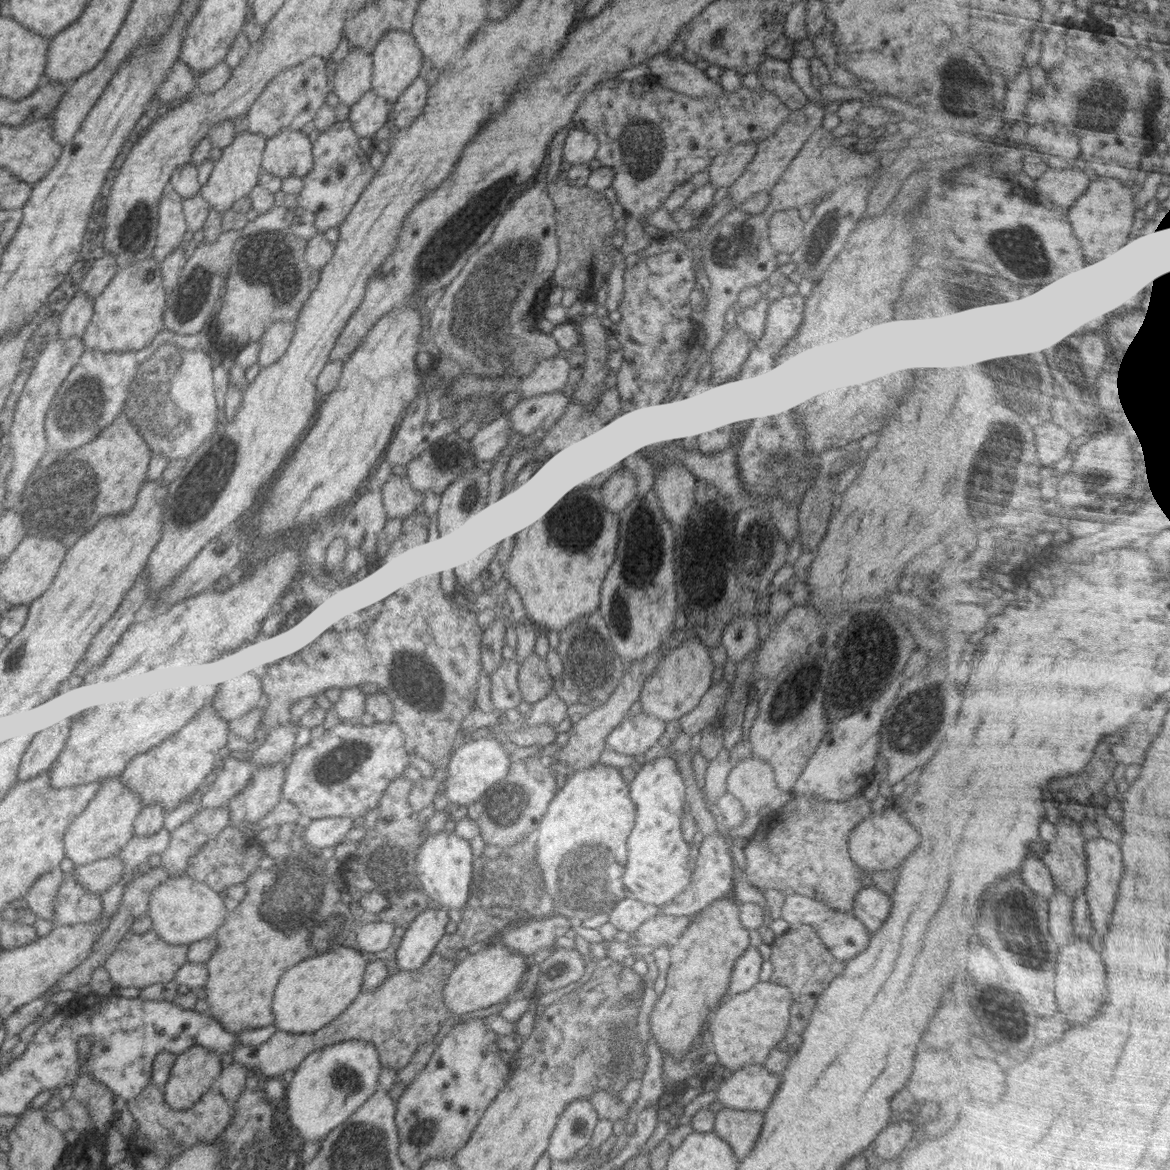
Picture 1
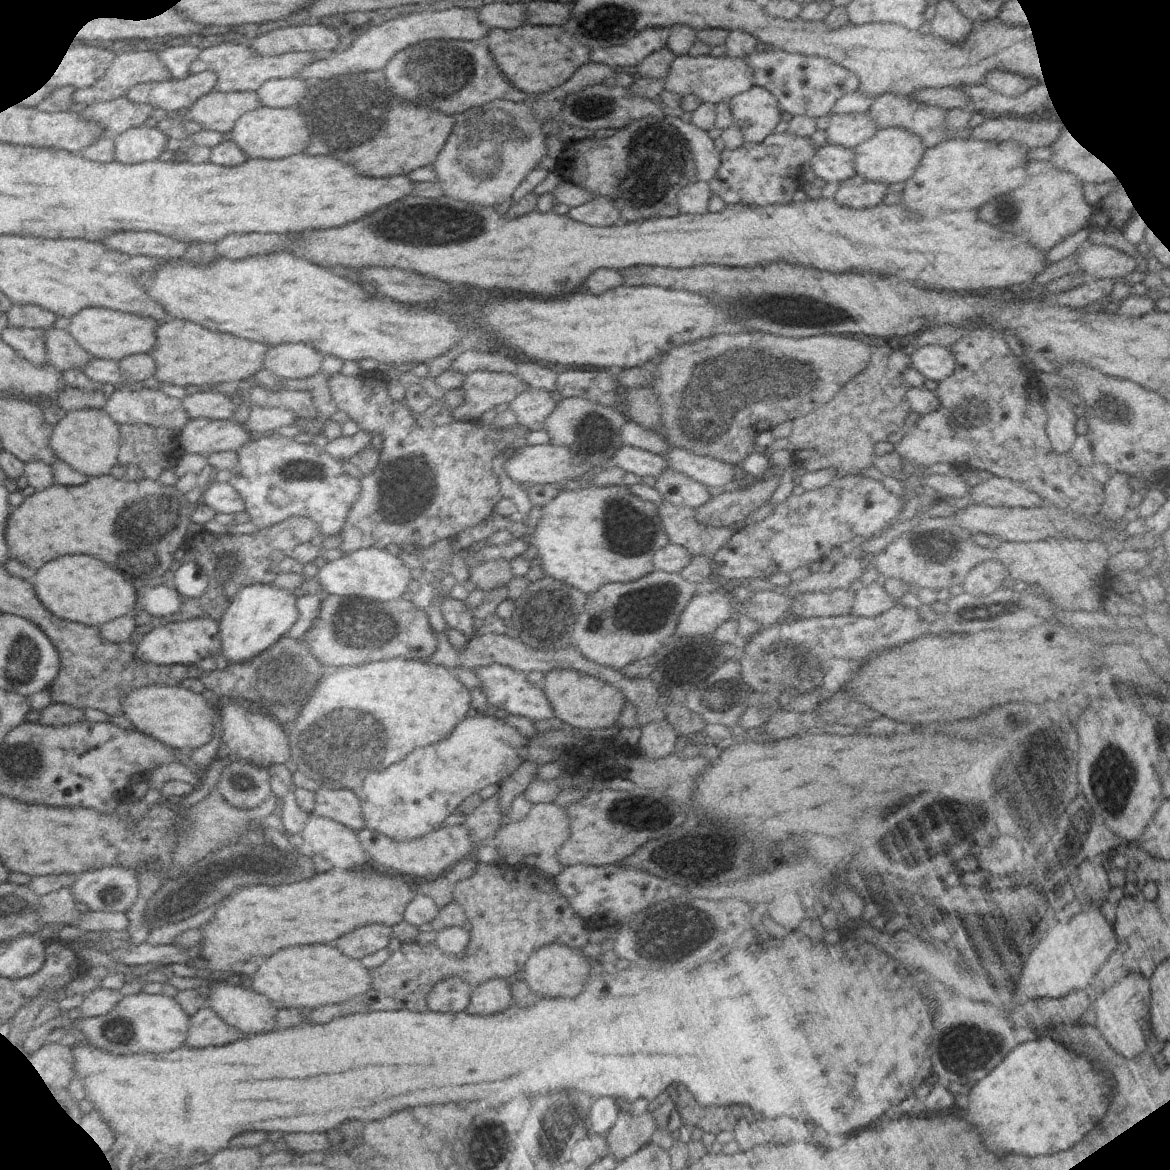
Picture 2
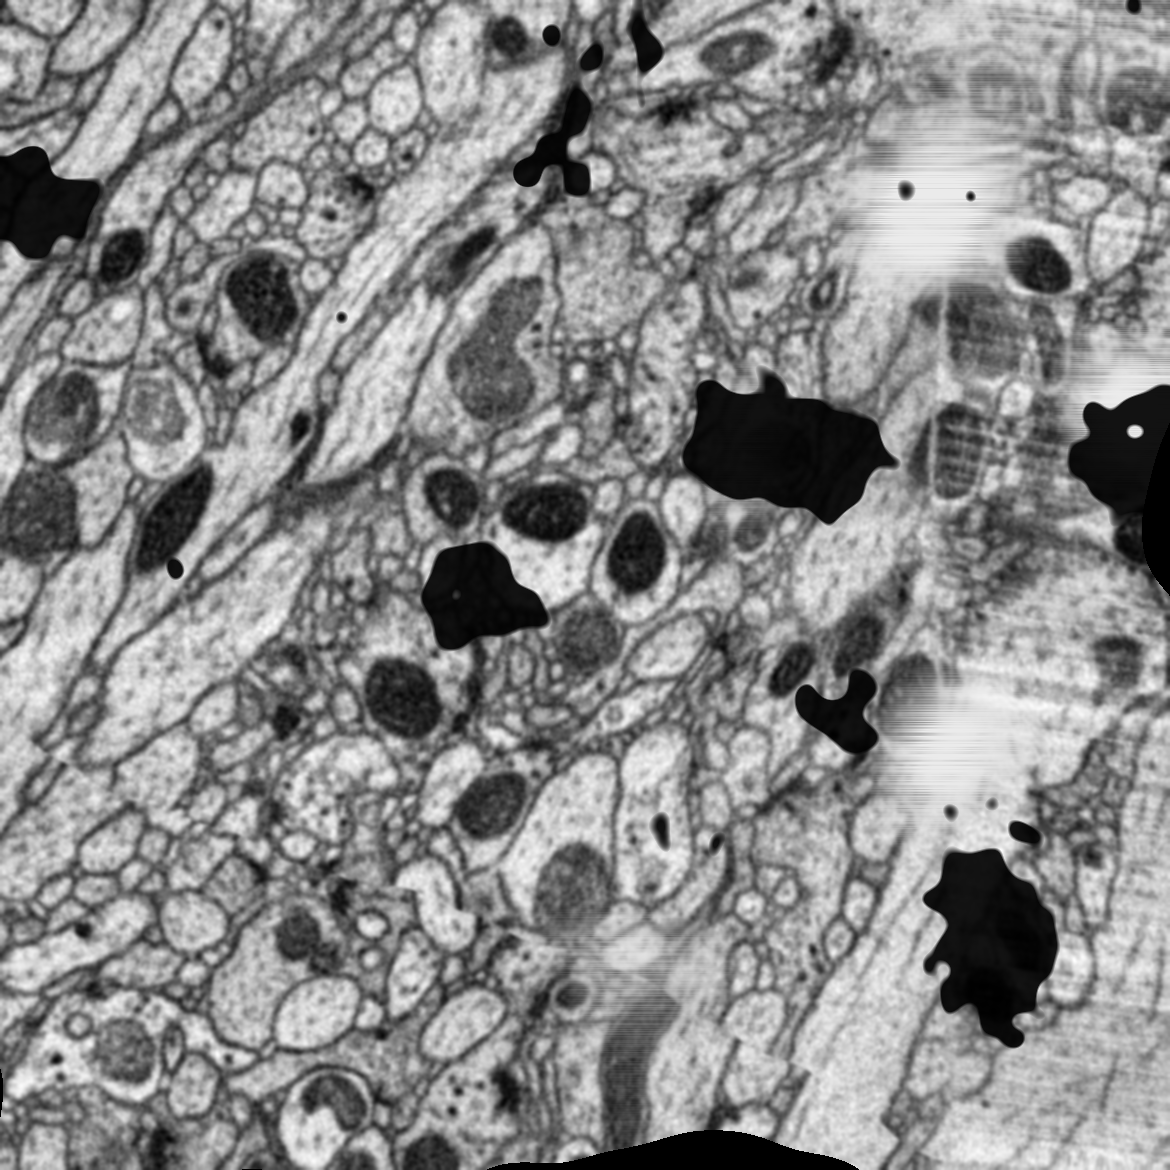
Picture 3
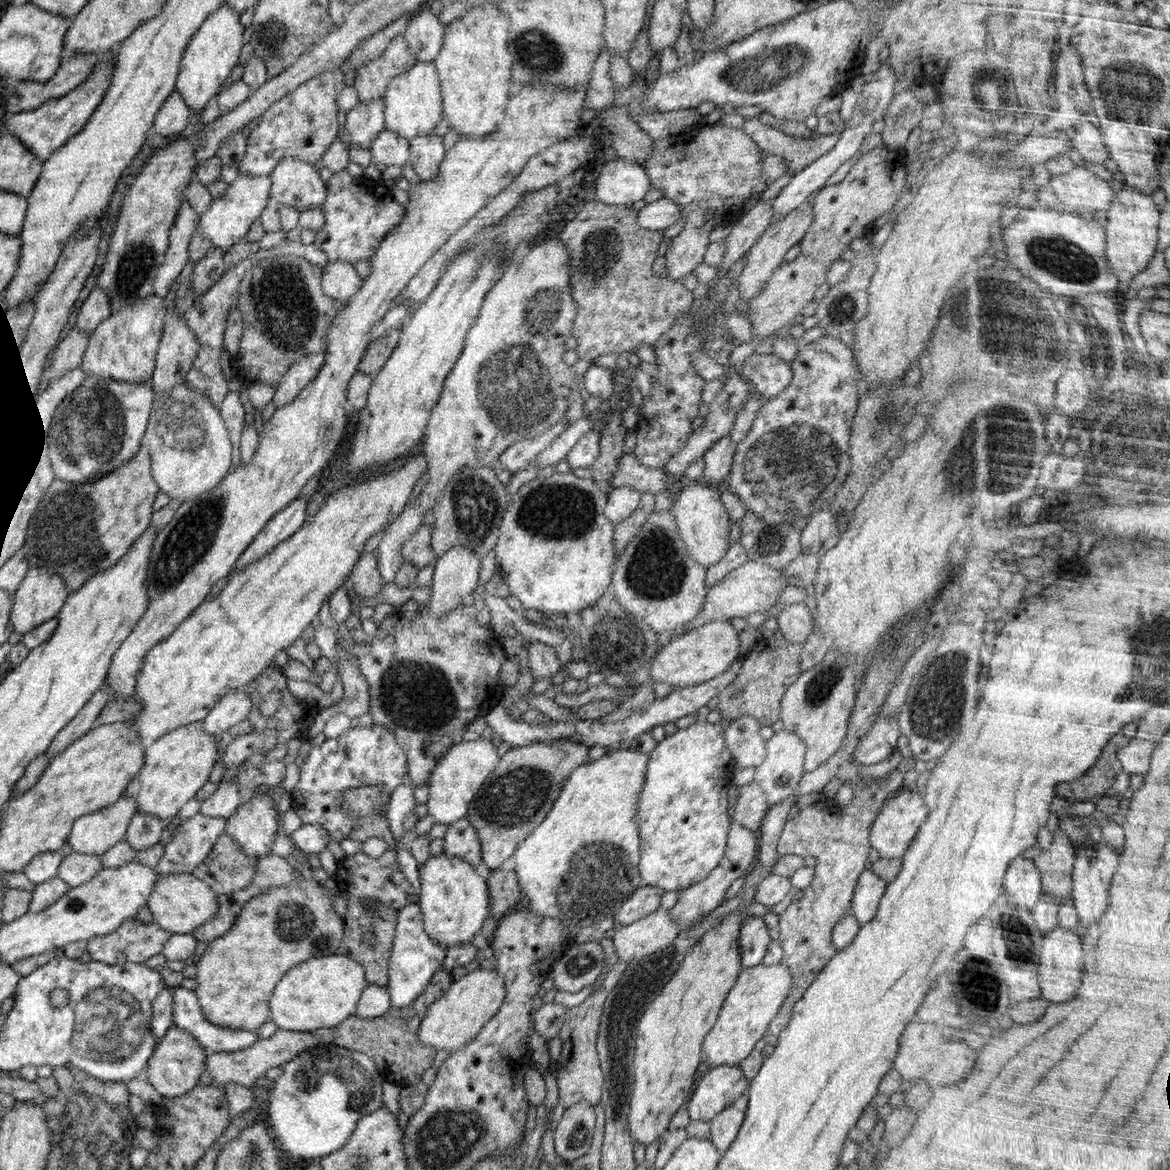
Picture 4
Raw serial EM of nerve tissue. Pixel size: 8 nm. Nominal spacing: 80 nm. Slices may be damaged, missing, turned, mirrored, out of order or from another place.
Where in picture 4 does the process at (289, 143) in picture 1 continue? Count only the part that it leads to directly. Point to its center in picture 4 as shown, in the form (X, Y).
(297, 184)

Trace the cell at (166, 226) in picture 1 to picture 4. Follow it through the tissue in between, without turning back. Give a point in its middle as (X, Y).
(187, 221)

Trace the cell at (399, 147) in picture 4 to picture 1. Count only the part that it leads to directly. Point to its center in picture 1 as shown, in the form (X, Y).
(370, 112)

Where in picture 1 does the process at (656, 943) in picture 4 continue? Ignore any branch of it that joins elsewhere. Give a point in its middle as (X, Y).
(663, 930)

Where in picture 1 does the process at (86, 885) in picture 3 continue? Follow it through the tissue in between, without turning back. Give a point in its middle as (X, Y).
(97, 877)

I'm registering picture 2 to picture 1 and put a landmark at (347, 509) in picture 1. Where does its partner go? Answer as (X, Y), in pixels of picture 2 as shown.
(498, 362)

